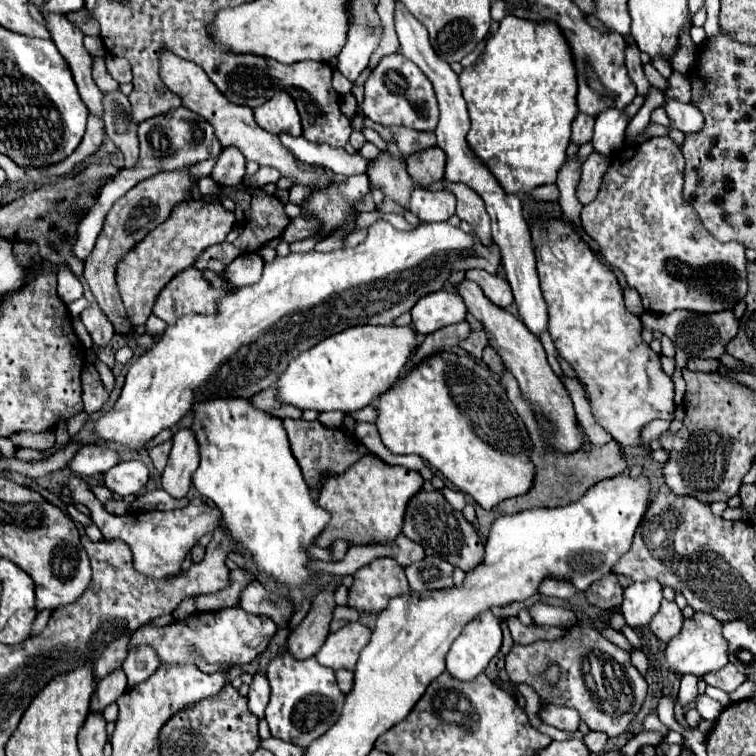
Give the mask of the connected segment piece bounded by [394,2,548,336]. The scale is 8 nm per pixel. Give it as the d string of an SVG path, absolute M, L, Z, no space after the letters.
M396 2L396 8L394 8L394 24L396 24L396 34L398 34L398 40L400 40L402 54L408 60L412 60L430 78L430 82L434 84L434 90L436 90L438 104L440 104L440 122L438 122L438 128L436 128L436 136L438 136L438 146L446 154L446 174L444 174L442 181L431 184L429 190L441 190L447 182L448 184L462 182L462 184L470 186L474 192L478 192L482 196L482 200L486 204L486 210L488 210L488 214L492 218L492 236L494 236L494 242L500 248L502 262L504 262L504 272L506 272L506 278L508 278L508 282L512 286L520 318L528 326L530 332L540 336L540 330L546 330L546 320L548 320L546 318L546 302L544 302L540 286L538 286L536 256L534 256L532 240L530 240L530 228L528 228L528 222L524 218L522 200L516 194L506 194L502 190L498 180L480 162L480 158L476 158L470 144L466 142L466 134L470 130L470 118L468 118L468 112L466 112L466 102L462 100L462 92L460 92L460 86L458 86L458 76L452 72L452 68L446 62L442 62L436 56L436 52L432 50L432 46L428 42L426 28L398 2Z

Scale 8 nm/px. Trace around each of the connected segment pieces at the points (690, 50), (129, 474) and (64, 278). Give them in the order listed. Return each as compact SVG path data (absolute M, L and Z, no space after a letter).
M686 32L684 38L682 38L682 46L678 48L678 52L672 58L672 68L678 70L680 74L688 74L690 66L694 62L694 54L696 54L696 46L694 46L690 34Z
M120 462L104 474L104 486L120 496L138 494L148 482L148 468L142 462Z
M62 266L58 270L58 294L62 296L62 300L66 304L82 298L82 294L84 294L82 282L68 270L68 266Z

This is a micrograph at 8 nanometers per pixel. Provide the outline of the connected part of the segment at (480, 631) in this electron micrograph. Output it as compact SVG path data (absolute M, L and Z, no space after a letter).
M488 610L484 616L470 622L462 630L462 634L454 640L446 656L446 670L462 682L474 680L498 654L500 646L502 646L500 620Z

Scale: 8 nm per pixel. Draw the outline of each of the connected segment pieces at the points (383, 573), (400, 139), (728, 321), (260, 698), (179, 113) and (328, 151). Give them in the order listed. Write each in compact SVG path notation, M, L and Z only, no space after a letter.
M376 558L354 572L354 584L348 588L348 606L364 614L380 614L382 610L386 610L390 598L404 596L408 592L410 586L404 576L404 568L392 558Z
M394 126L394 128L390 128L390 130L394 132L396 146L398 146L398 148L402 150L402 154L406 154L406 156L436 146L436 136L434 136L434 132L418 132L418 130L402 128L402 126L398 126L398 128Z
M674 310L670 314L660 314L660 316L658 314L644 314L642 324L646 328L660 330L676 346L676 356L674 356L676 370L672 374L672 382L676 386L676 398L674 400L682 400L684 390L686 390L686 384L682 378L682 368L686 366L686 362L690 358L718 358L718 356L722 356L726 344L738 332L738 320L730 310L722 310L722 312L714 312L714 314L698 314L698 312L690 312L690 310Z
M254 674L254 680L252 680L250 692L248 692L248 708L258 718L264 718L264 708L268 704L268 698L270 698L270 684L268 684L266 676Z
M180 106L174 112L154 116L146 122L142 122L142 162L136 164L134 170L118 170L114 180L106 182L106 188L102 188L98 196L98 204L82 218L76 230L76 242L72 246L72 254L80 260L84 260L96 242L96 236L100 234L100 228L104 224L104 218L112 204L122 198L130 188L134 188L138 182L158 174L158 172L172 172L172 170L182 170L192 164L198 164L208 158L218 158L222 152L222 144L214 134L214 128L196 112L190 112L188 108Z
M282 132L278 137L284 148L288 148L294 156L298 156L298 160L320 168L328 168L334 174L344 174L344 176L366 174L366 168L372 162L360 156L358 152L348 154L344 148L332 148L330 144L312 144L304 136L294 138Z

